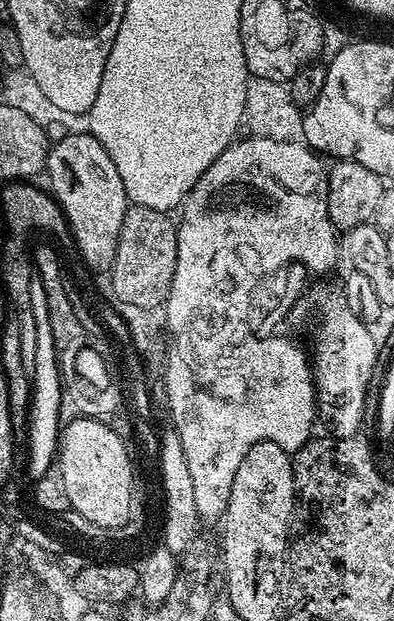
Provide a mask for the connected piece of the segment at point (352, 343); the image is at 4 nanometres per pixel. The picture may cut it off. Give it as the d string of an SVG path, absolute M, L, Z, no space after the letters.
M338 286L323 287L315 295L315 303L319 306L319 324L315 327L315 351L313 347L313 374L315 377L315 398L317 411L325 422L331 426L330 434L336 440L347 439L350 435L360 434L359 426L363 423L363 406L367 403L367 386L373 383L377 371L377 354L375 355L375 339L371 336L372 328L359 320L353 313L347 296Z

